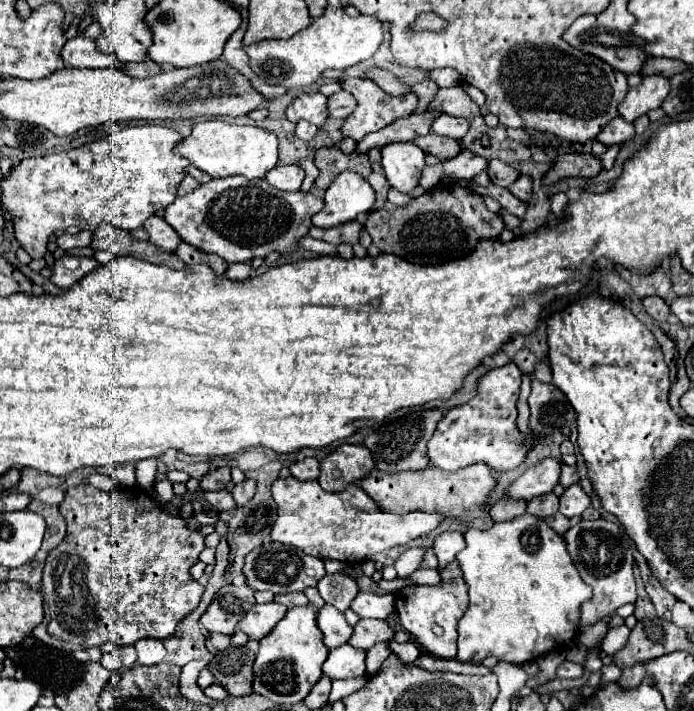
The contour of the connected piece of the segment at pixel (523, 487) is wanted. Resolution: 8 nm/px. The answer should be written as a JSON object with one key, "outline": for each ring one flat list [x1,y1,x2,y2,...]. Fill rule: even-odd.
{"outline":[[543,459,537,465,529,467,511,487,509,487,509,495,515,499,525,499,531,501,537,495,545,495,551,493,557,485,559,485,559,477,561,477,561,459]]}

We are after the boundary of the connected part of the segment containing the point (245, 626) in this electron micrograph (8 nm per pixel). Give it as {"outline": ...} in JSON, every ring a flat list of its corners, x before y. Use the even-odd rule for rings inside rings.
{"outline":[[275,601,265,603,265,605,255,603,249,609,249,613,239,621,239,629,245,631,251,639,261,639,269,631,273,631,273,627,285,617,285,613,287,613,287,607]]}

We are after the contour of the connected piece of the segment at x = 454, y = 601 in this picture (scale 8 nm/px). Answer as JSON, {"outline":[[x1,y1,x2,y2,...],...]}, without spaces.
{"outline":[[457,561,441,569,441,583,433,587,405,587,395,595,395,609,401,627,423,647,427,653,441,659,457,657,457,621,467,609,467,583]]}

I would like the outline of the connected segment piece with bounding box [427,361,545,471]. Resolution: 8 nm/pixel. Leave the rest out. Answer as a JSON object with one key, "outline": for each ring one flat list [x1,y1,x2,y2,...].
{"outline":[[511,361,503,367,489,369,477,383,475,397,459,407,451,407,437,425,433,439,429,441,429,459,435,467,445,471,457,471,473,463,487,463,493,471,509,471,519,467,537,443,545,441,545,435,533,437,533,433,521,433,517,427,517,399,519,399,521,369]]}

